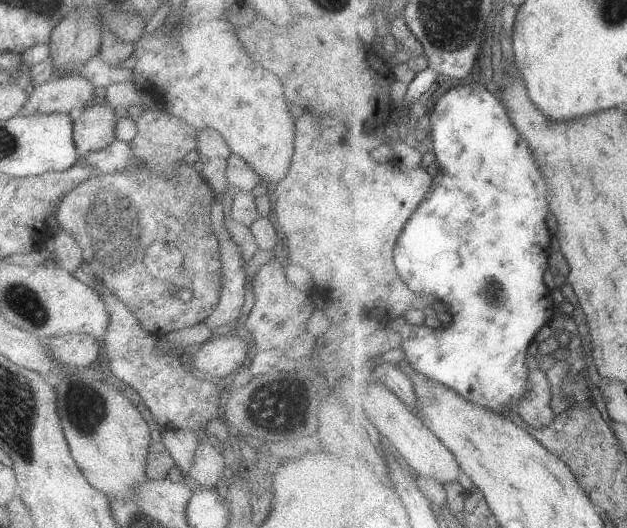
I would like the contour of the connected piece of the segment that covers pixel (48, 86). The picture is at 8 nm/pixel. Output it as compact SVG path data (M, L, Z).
M74 74L51 78L30 91L28 103L20 115L68 114L73 108L86 106L92 99L88 79Z

